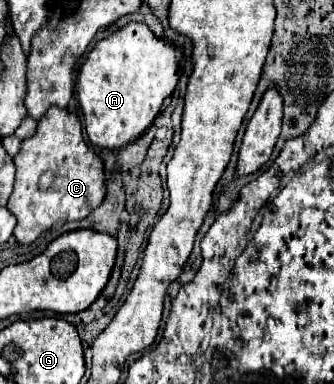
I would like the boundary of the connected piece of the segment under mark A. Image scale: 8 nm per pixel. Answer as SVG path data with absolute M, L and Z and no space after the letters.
M130 22L100 40L78 70L78 102L88 140L94 146L118 150L136 142L160 114L164 100L178 84L180 50L156 38L146 24Z

